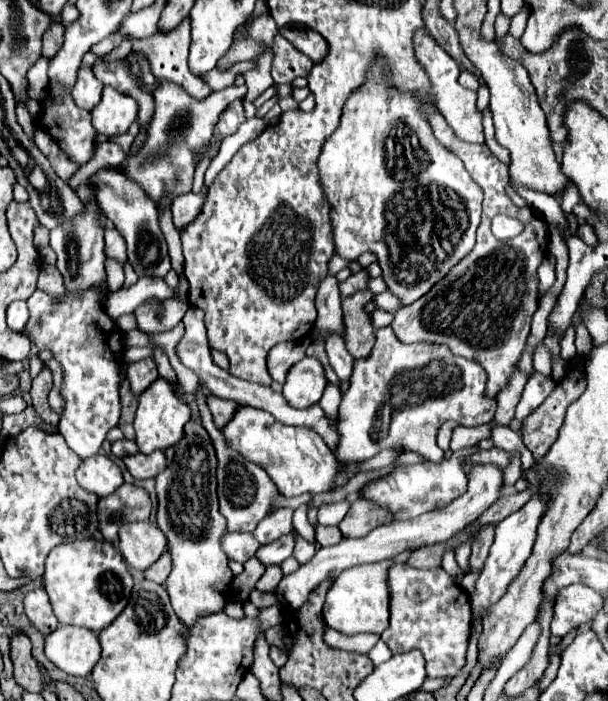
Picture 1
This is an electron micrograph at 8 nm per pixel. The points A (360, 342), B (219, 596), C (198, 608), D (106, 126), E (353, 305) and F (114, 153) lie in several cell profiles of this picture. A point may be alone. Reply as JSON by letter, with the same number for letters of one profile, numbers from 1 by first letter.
{"A":1,"B":2,"C":2,"D":3,"E":1,"F":4}

